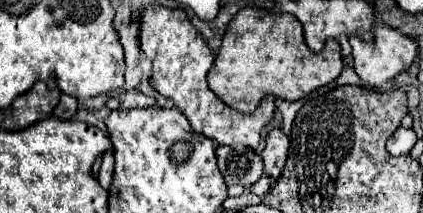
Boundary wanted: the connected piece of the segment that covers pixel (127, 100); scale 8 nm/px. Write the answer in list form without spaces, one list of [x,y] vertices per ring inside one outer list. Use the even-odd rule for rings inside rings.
[[[127,91],[121,95],[121,107],[123,109],[133,109],[133,107],[151,107],[155,105],[155,99],[143,95],[141,91]]]

